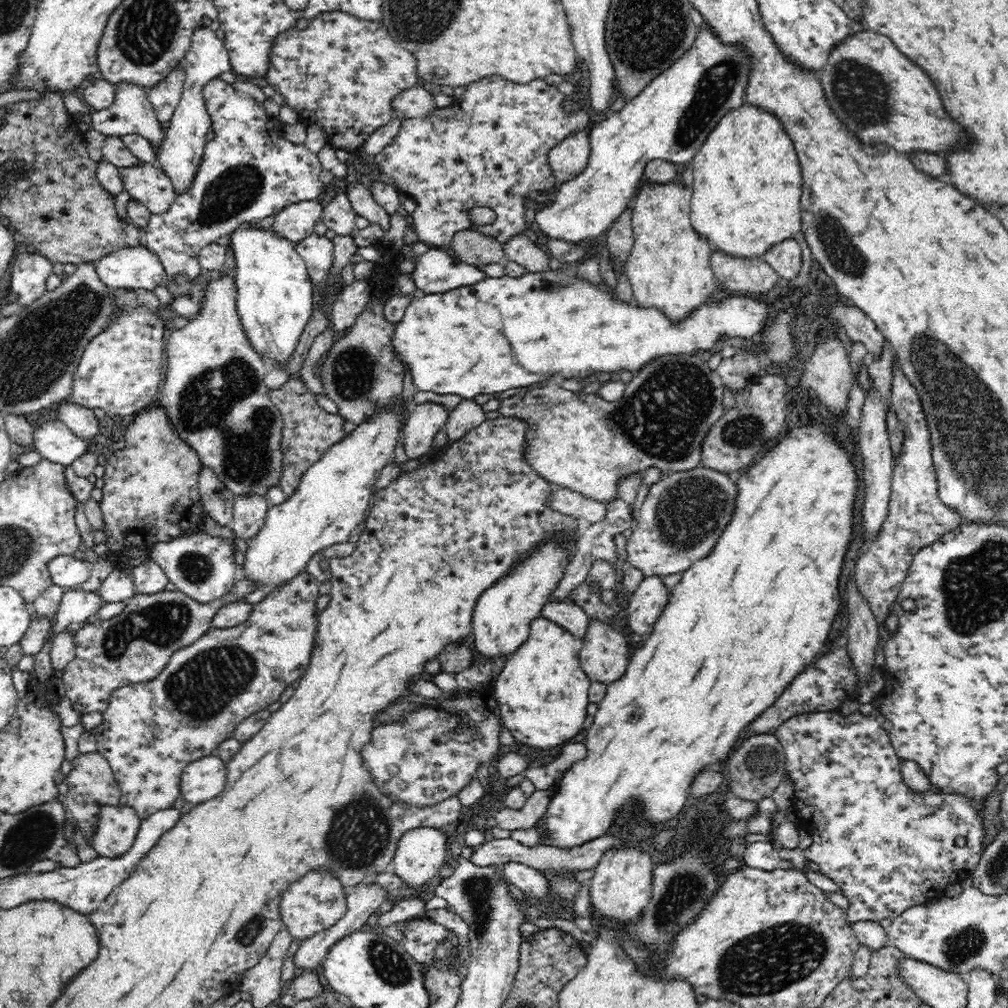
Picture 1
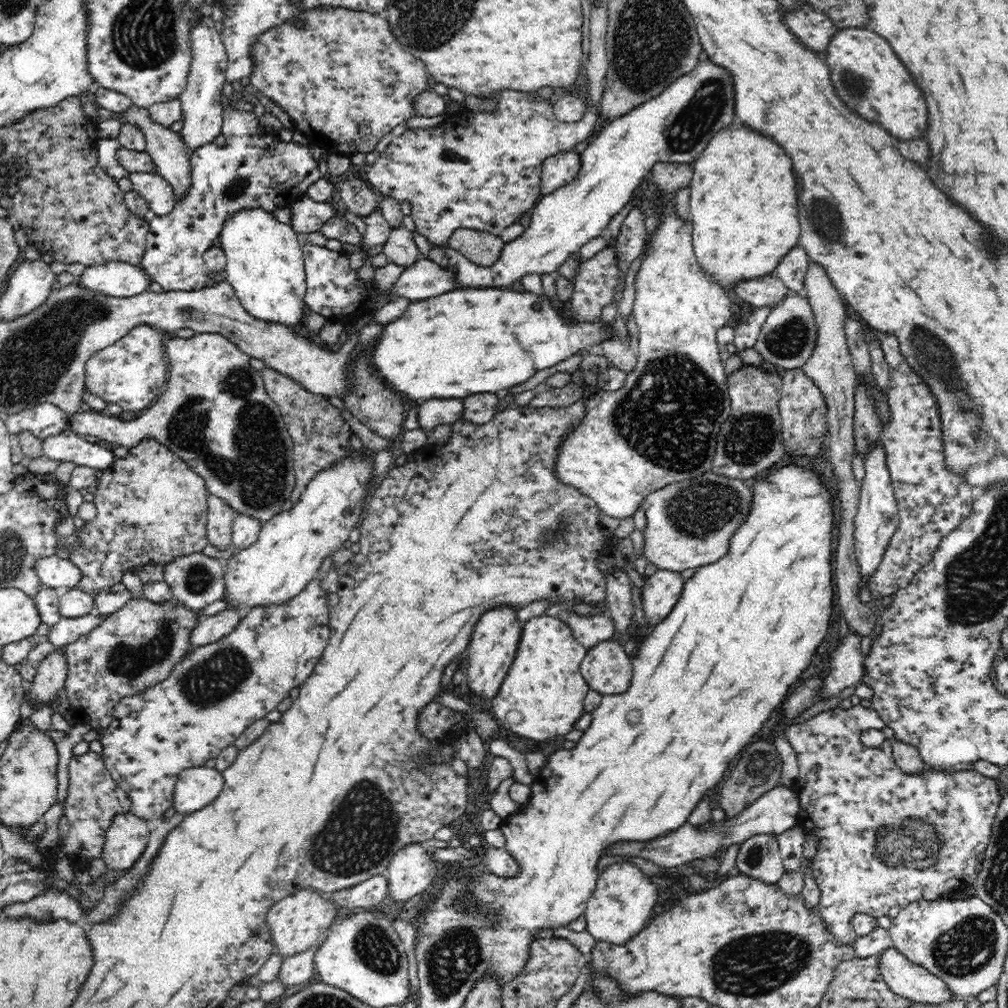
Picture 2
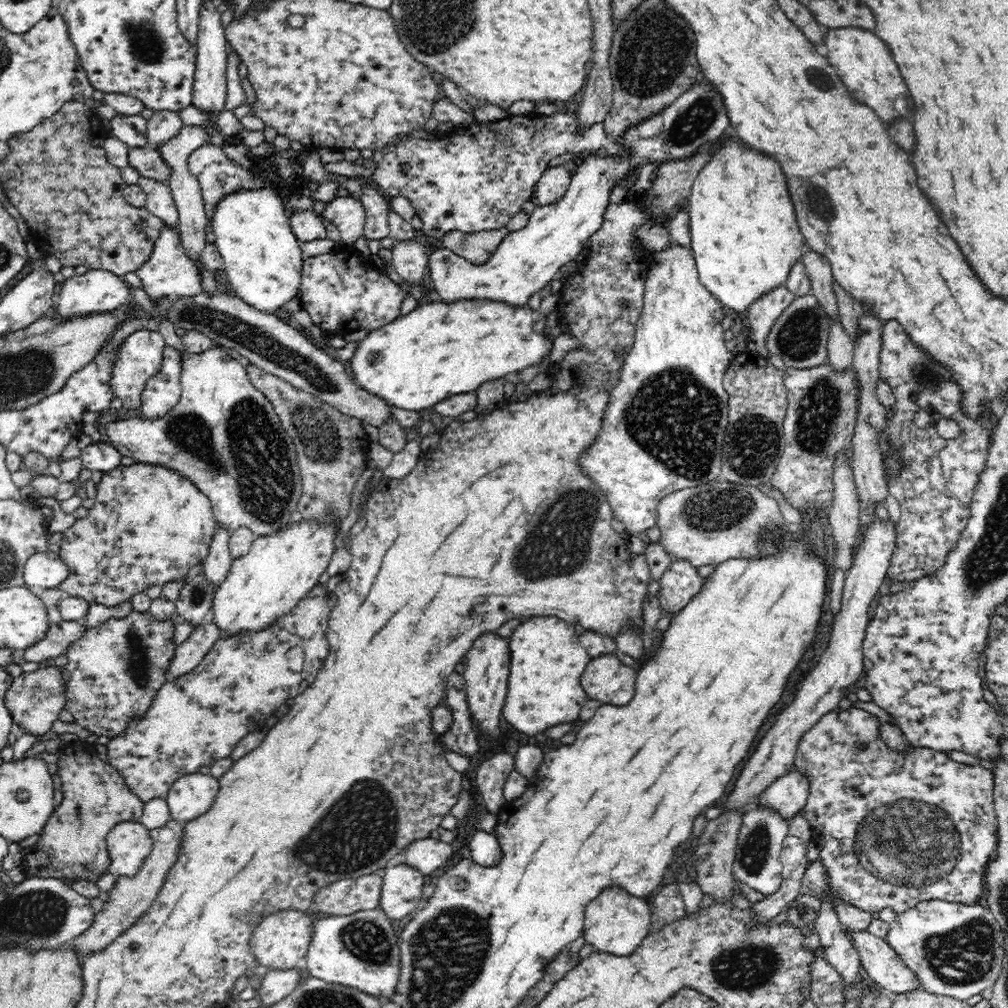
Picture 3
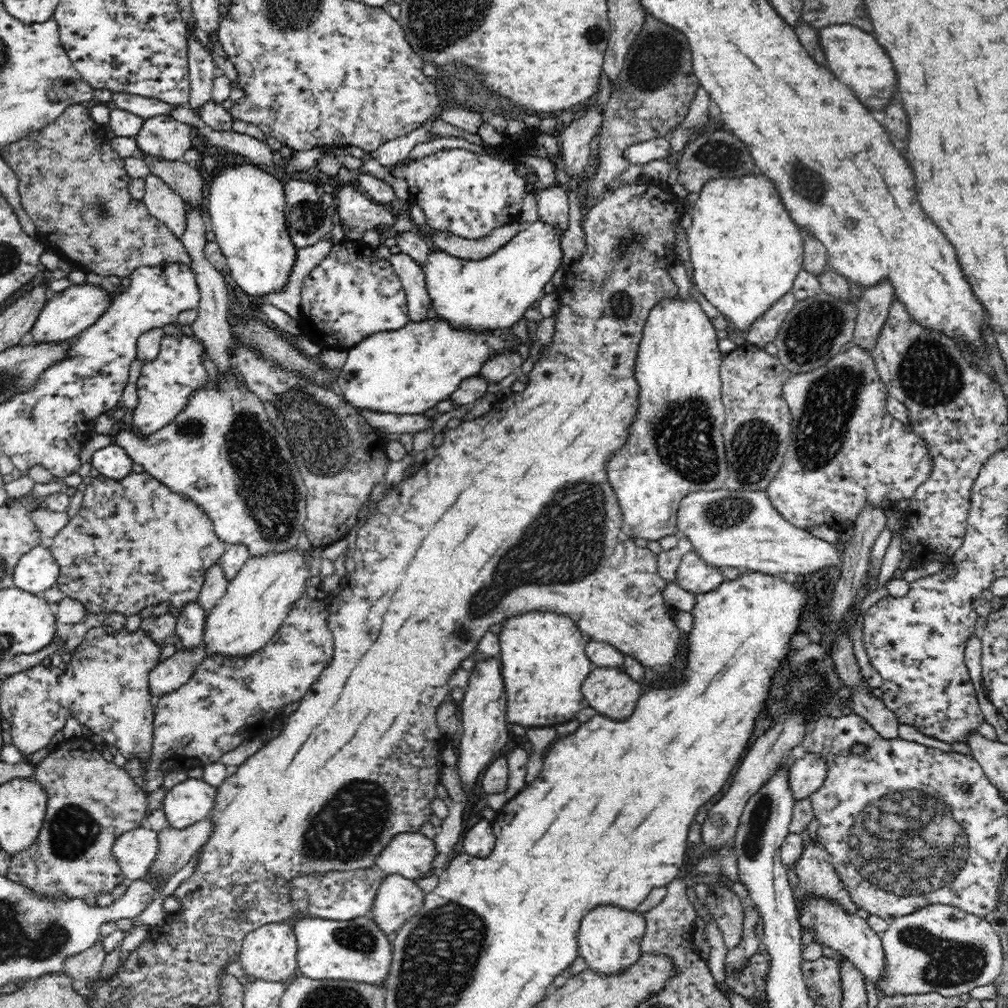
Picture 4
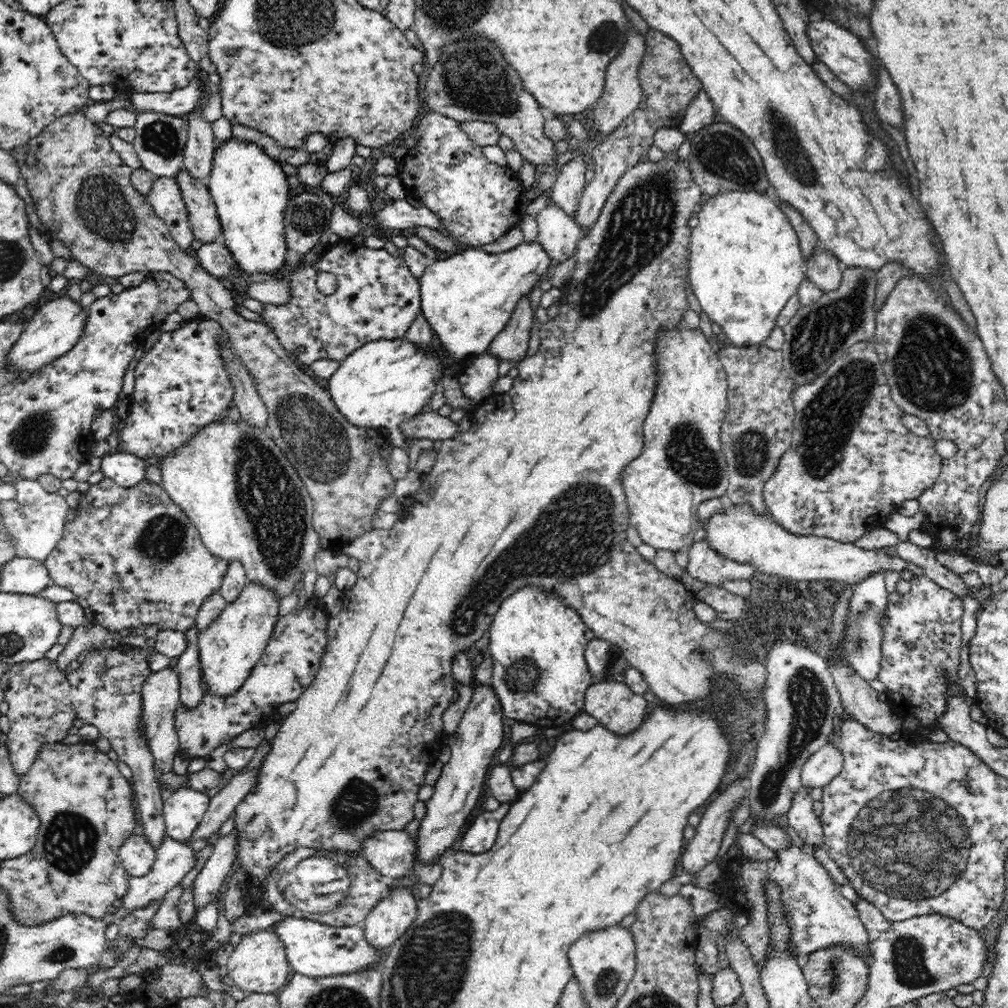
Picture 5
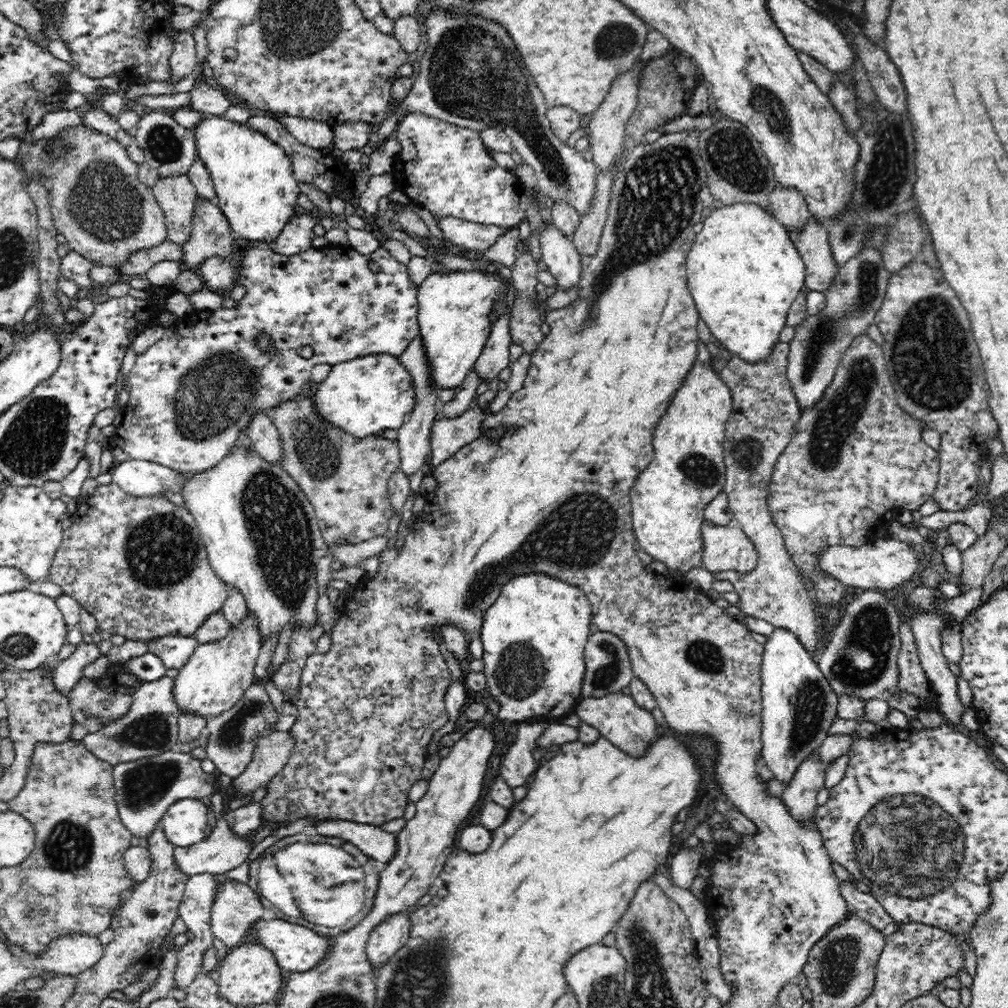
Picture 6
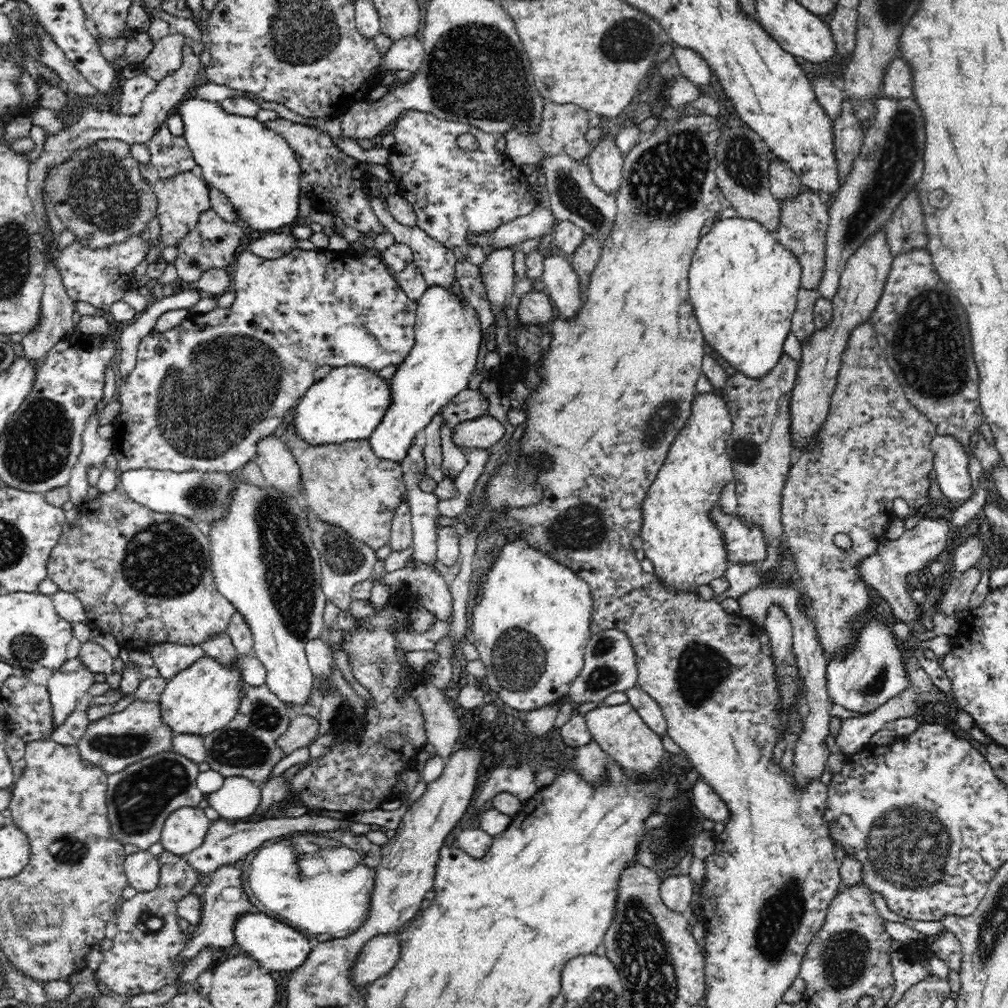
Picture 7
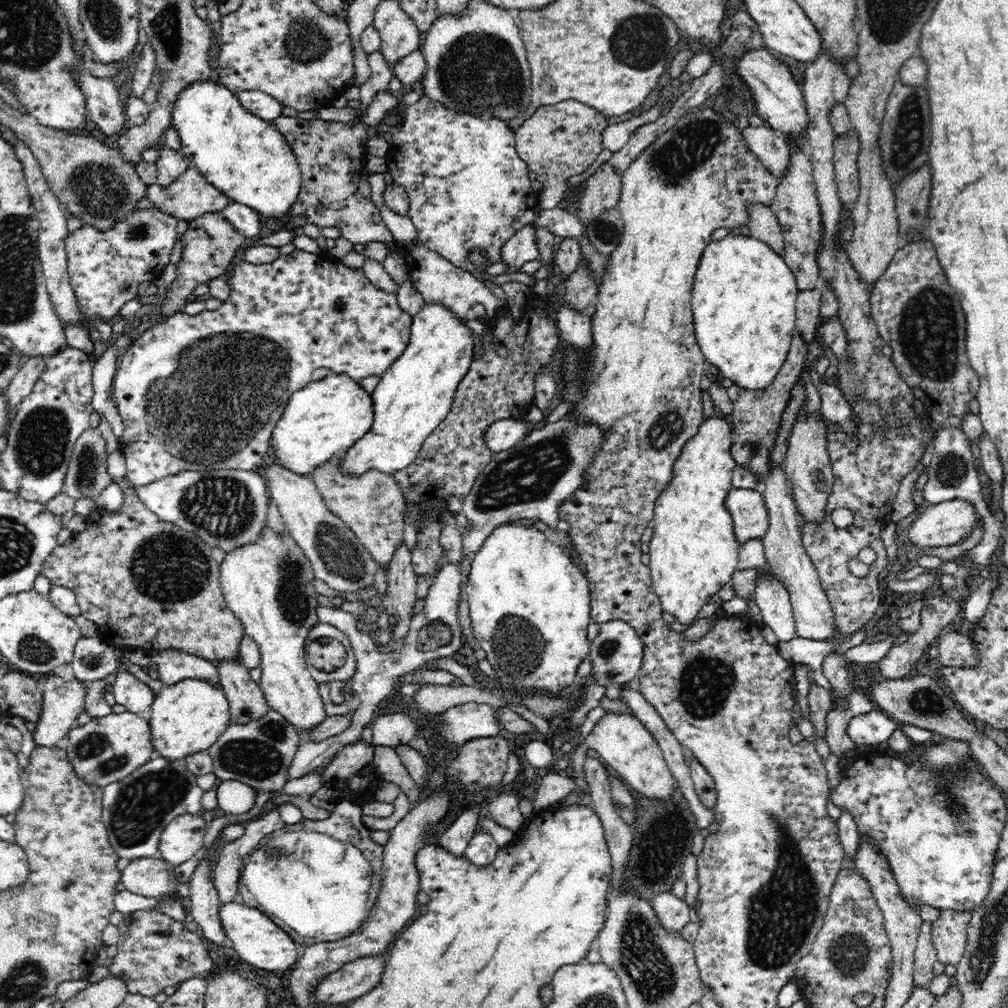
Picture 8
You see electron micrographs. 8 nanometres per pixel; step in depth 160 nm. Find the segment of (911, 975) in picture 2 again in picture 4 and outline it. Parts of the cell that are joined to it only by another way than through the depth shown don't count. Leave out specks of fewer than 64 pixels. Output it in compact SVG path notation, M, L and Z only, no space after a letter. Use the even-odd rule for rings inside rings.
M802 896L800 906L799 923L801 930L814 929L814 941L822 946L840 952L850 961L866 979L877 982L883 977L885 971L884 946L880 934L862 918L845 912L840 904L833 904L824 898L816 896Z

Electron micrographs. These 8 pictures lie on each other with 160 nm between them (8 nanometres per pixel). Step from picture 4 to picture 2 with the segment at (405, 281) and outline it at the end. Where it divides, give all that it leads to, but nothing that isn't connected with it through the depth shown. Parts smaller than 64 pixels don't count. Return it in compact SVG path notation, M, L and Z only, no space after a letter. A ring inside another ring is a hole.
M404 226L391 228L390 236L383 244L383 252L388 262L401 264L404 268L412 266L416 260L421 258L414 242L414 233Z

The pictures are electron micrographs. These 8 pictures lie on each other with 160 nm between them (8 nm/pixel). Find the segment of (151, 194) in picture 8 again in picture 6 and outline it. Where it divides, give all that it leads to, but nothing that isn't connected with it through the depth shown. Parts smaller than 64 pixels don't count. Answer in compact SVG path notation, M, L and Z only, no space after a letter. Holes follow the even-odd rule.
M186 175L160 177L151 188L165 216L167 240L183 245L193 227L193 214L199 194Z

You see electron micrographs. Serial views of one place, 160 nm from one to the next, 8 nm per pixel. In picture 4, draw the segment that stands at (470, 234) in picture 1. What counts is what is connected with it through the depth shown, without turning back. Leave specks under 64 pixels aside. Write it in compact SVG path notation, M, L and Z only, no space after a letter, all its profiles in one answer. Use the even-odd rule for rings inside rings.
M520 222L498 226L490 234L486 234L484 238L478 238L478 240L456 236L448 231L438 231L432 234L430 240L440 251L452 256L464 260L480 260L490 256L504 244L508 244L524 227L524 224Z

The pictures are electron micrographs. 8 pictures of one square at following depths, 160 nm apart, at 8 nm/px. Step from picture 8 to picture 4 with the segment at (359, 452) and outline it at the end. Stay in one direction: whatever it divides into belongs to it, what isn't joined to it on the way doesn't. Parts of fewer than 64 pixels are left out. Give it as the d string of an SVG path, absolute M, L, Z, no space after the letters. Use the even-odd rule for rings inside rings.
M541 220L525 226L508 244L498 248L490 256L480 260L464 260L444 251L428 254L422 266L426 288L439 318L443 318L452 328L472 328L477 332L494 330L494 328L510 328L524 316L524 312L544 294L544 286L560 273L562 248L560 241L564 232Z

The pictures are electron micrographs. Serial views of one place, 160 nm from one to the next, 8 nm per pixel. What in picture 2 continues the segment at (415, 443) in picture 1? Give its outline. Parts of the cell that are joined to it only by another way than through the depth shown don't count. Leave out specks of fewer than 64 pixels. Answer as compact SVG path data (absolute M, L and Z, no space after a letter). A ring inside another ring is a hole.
M433 399L420 403L418 423L423 432L457 422L464 413L462 399Z

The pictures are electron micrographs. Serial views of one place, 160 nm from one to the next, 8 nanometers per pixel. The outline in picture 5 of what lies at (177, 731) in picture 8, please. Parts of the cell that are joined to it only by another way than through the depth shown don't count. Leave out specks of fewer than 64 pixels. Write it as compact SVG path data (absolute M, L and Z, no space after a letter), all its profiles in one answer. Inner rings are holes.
M247 582L244 590L240 592L240 596L232 604L226 604L220 616L206 630L199 632L197 645L205 690L209 690L214 696L230 696L244 684L269 644L275 624L278 622L279 601L280 598L277 598L277 594L273 590L255 582Z

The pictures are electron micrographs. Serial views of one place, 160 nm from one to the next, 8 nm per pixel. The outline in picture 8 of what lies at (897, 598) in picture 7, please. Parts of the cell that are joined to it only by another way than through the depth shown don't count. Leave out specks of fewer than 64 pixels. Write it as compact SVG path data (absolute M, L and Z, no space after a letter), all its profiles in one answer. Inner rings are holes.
M954 499L926 507L909 527L908 540L919 548L938 548L960 543L979 522L974 504Z

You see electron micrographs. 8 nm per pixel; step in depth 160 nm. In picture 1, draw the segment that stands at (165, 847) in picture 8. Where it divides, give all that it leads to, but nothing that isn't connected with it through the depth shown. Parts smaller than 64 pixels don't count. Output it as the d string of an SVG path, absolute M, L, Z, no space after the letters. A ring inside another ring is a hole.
M216 755L202 756L184 767L180 788L184 800L200 804L216 798L226 786L227 765Z

